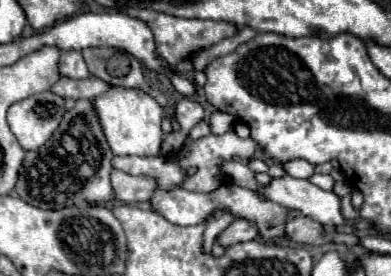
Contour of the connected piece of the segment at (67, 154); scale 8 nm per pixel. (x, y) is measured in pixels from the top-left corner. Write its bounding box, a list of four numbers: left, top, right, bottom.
[16,100,114,210]

